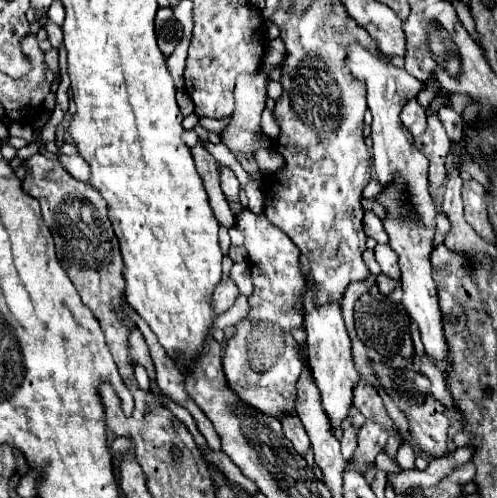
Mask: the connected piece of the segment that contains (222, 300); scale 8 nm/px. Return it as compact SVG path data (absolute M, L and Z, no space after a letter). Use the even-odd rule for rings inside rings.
M225 280L225 282L219 282L215 292L213 292L213 300L211 300L211 308L213 308L213 314L219 316L223 314L225 310L229 310L235 302L235 298L239 296L239 290L237 286L233 284L233 280Z

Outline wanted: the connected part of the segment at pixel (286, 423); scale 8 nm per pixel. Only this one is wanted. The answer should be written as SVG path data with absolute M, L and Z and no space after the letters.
M283 414L283 416L279 418L279 422L281 422L281 426L283 426L285 436L293 442L295 450L297 450L301 456L305 456L305 452L307 452L307 448L309 448L309 436L307 436L307 432L305 432L305 428L303 428L299 416L297 416L297 414Z

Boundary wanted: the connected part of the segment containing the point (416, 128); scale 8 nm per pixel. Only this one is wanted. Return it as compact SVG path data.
M409 100L401 110L401 120L405 128L411 132L411 136L421 136L427 126L427 114L425 108L417 104L417 100Z

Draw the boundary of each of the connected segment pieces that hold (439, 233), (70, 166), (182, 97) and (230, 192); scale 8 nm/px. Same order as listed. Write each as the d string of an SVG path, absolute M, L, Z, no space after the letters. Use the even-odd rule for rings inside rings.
M439 212L437 218L435 218L435 222L437 222L437 226L435 226L435 240L433 242L437 246L437 244L441 244L445 240L445 236L449 232L449 220L447 220L447 216L443 212Z
M57 154L57 160L61 162L61 166L79 182L89 184L91 172L89 172L89 164L77 154L77 156L65 156L65 154Z
M184 89L177 91L176 99L184 117L194 112L194 104Z
M223 166L221 168L221 190L223 190L223 194L227 196L227 198L231 198L231 200L235 200L235 196L239 196L239 180L237 180L237 176L235 176L235 172L231 170L231 168L227 168L227 166Z

